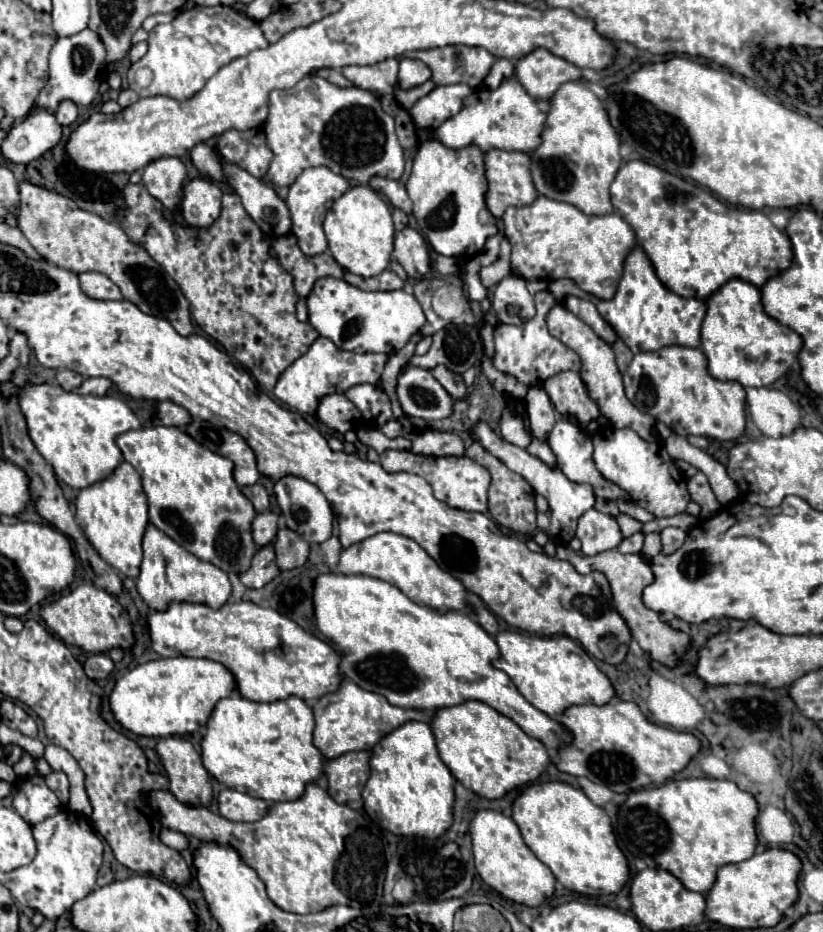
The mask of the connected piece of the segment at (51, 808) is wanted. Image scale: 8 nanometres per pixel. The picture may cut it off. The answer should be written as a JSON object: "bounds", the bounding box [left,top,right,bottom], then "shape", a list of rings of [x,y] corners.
{"bounds":[12,776,62,826],"shape":[[[30,776],[18,780],[12,806],[32,826],[50,816],[56,816],[62,810],[62,802],[46,786],[42,776]]]}

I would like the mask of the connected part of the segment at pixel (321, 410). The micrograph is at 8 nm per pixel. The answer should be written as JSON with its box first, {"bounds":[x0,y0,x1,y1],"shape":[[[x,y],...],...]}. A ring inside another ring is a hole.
{"bounds":[316,394,362,434],"shape":[[[326,394],[320,398],[316,418],[340,434],[362,426],[360,410],[356,410],[356,406],[352,406],[344,394]]]}

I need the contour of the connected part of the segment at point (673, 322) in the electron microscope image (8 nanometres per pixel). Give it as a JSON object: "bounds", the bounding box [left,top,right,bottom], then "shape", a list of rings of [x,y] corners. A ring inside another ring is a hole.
{"bounds":[548,246,706,354],"shape":[[[636,246],[624,264],[624,276],[620,280],[620,286],[616,290],[616,296],[612,300],[598,300],[596,296],[590,296],[582,292],[572,280],[552,280],[548,284],[548,290],[554,294],[558,302],[562,302],[566,296],[578,296],[584,300],[590,300],[596,304],[602,318],[612,324],[618,338],[626,342],[626,346],[638,354],[646,350],[660,350],[664,346],[688,346],[688,348],[700,348],[700,326],[706,316],[706,302],[698,298],[682,298],[674,292],[670,292],[660,278],[654,272],[654,266],[646,252]]]}

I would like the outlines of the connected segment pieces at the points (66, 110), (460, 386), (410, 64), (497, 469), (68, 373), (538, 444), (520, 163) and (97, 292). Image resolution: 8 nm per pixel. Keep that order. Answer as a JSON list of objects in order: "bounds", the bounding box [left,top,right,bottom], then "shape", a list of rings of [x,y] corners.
[{"bounds":[54,100,78,126],"shape":[[[64,100],[64,102],[60,102],[60,106],[56,108],[54,114],[56,114],[56,118],[58,118],[58,122],[60,122],[62,126],[68,126],[68,124],[72,124],[72,122],[76,120],[76,116],[78,116],[76,104]]]},{"bounds":[430,366,466,400],"shape":[[[436,366],[430,370],[432,376],[448,390],[448,394],[454,398],[454,400],[460,400],[466,396],[466,384],[462,380],[460,374],[452,374],[446,366]]]},{"bounds":[398,58,430,90],"shape":[[[400,58],[400,72],[398,72],[398,86],[404,86],[404,90],[412,86],[420,86],[426,80],[430,80],[430,70],[420,60],[412,58]]]},{"bounds":[464,442,538,534],"shape":[[[474,442],[470,448],[466,448],[464,456],[482,464],[492,476],[492,484],[490,484],[490,490],[488,490],[488,510],[494,516],[494,520],[498,524],[502,524],[504,528],[510,528],[518,534],[534,534],[538,528],[536,528],[536,506],[534,506],[532,486],[524,478],[520,478],[520,474],[508,470],[498,458],[488,454],[478,442]]]},{"bounds":[56,370,84,390],"shape":[[[58,370],[58,374],[56,374],[56,382],[64,390],[76,390],[82,384],[82,380],[84,378],[78,372],[72,372],[72,370]]]},{"bounds":[526,438,556,466],"shape":[[[532,438],[532,444],[526,448],[530,454],[534,454],[534,456],[538,456],[540,460],[544,460],[546,464],[550,464],[550,466],[554,466],[556,464],[556,458],[554,458],[554,452],[550,450],[550,446],[544,442],[544,440],[536,440],[536,438]]]},{"bounds":[486,150,538,218],"shape":[[[506,150],[486,152],[486,178],[488,178],[486,204],[496,218],[502,218],[508,206],[528,206],[538,198],[538,190],[532,186],[530,166],[532,158],[526,152],[506,152]]]},{"bounds":[78,272,122,300],"shape":[[[84,272],[84,274],[78,274],[78,278],[80,278],[80,288],[90,298],[96,298],[96,300],[120,300],[122,298],[120,288],[114,282],[110,282],[110,278],[104,274]]]}]

